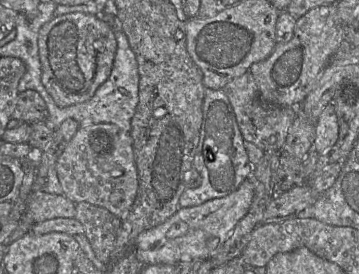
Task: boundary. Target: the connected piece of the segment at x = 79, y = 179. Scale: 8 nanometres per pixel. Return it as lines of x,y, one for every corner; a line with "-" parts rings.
111,123
79,127
56,164
63,195
73,203
88,202
126,219
136,198
139,178
130,133

